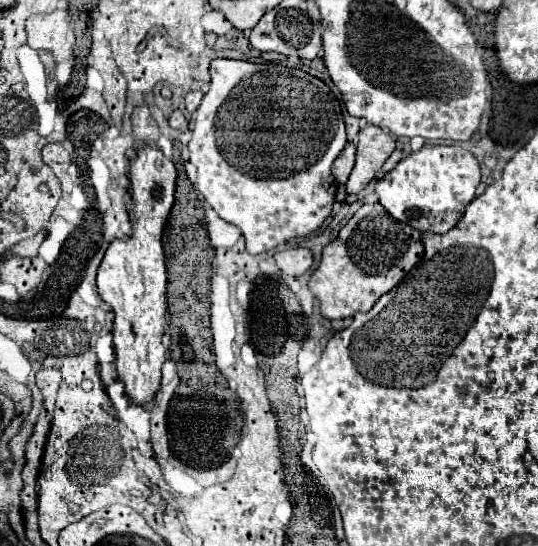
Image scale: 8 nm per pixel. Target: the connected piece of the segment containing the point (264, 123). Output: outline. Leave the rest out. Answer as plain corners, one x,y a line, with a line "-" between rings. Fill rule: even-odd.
219,58
211,62
209,72
211,86
195,112
195,128
189,142
189,162
197,166
199,192
205,196
217,216
229,224
235,224
243,232
247,252
269,252
291,238
313,234
333,210
337,188
331,166
335,156
339,156
347,146
339,100
323,80
301,70
291,70
277,62
251,64
243,60
-
311,120
315,120
315,124
311,124
-
215,130
219,130
221,144
217,142
-
221,146
225,146
225,158
233,158
235,166
231,160
223,158

